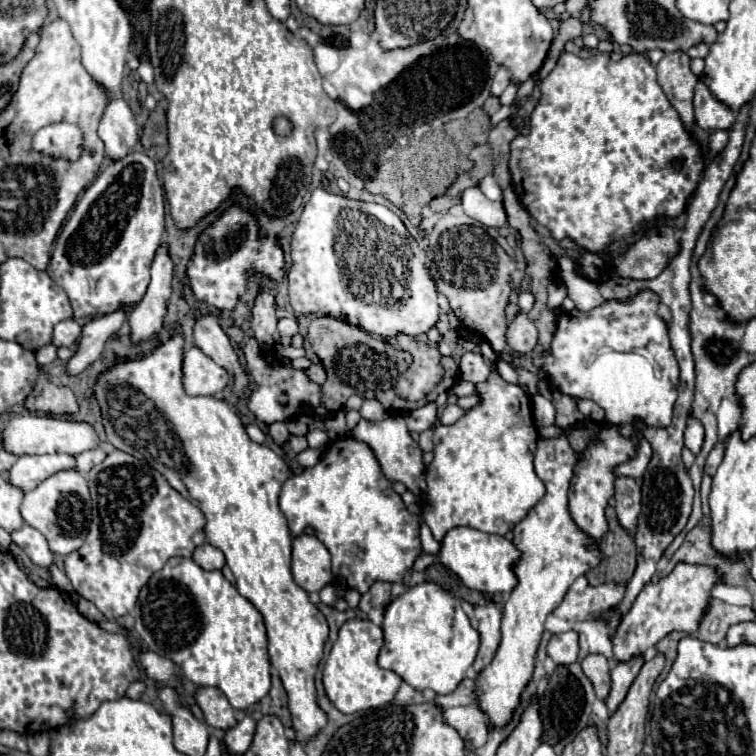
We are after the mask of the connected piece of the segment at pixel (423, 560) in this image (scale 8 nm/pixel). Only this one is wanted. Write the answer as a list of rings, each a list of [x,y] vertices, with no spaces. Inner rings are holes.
[[[457,527],[445,535],[439,557],[433,557],[429,553],[421,553],[417,557],[415,571],[423,571],[427,565],[439,561],[445,567],[449,567],[453,573],[457,573],[459,579],[469,589],[477,589],[481,593],[511,593],[517,585],[515,565],[519,563],[519,559],[521,559],[521,551],[509,539],[469,527]]]

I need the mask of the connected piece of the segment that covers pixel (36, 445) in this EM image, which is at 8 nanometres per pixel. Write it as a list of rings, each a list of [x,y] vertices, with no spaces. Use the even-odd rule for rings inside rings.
[[[15,415],[9,419],[1,433],[3,449],[11,455],[43,455],[43,453],[67,453],[67,455],[79,455],[87,449],[97,447],[97,433],[89,423],[77,423],[77,421],[63,421],[53,419],[47,415]]]

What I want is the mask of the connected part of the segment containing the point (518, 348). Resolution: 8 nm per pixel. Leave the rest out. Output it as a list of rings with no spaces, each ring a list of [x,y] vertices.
[[[517,313],[517,317],[511,321],[505,337],[507,337],[507,345],[511,351],[527,355],[537,345],[537,327],[527,317],[527,313]]]

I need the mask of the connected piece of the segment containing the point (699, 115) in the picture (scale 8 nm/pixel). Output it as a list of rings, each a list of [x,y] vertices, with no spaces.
[[[697,83],[695,87],[695,97],[693,97],[693,107],[695,107],[695,121],[701,129],[705,131],[721,131],[721,129],[731,129],[735,123],[733,111],[725,111],[713,95],[709,95],[709,89],[705,83]]]

